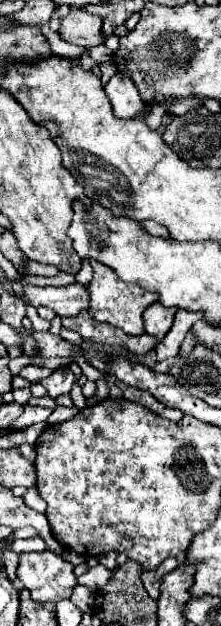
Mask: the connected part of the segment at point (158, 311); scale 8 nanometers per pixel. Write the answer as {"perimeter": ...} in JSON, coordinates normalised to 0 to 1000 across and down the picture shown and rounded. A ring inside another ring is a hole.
{"perimeter":[[[688,484],[652,497],[652,522],[661,522],[661,532],[724,545],[769,529],[769,522],[787,516],[787,500],[796,500],[796,494],[760,494],[760,490],[724,487],[724,484]]]}

